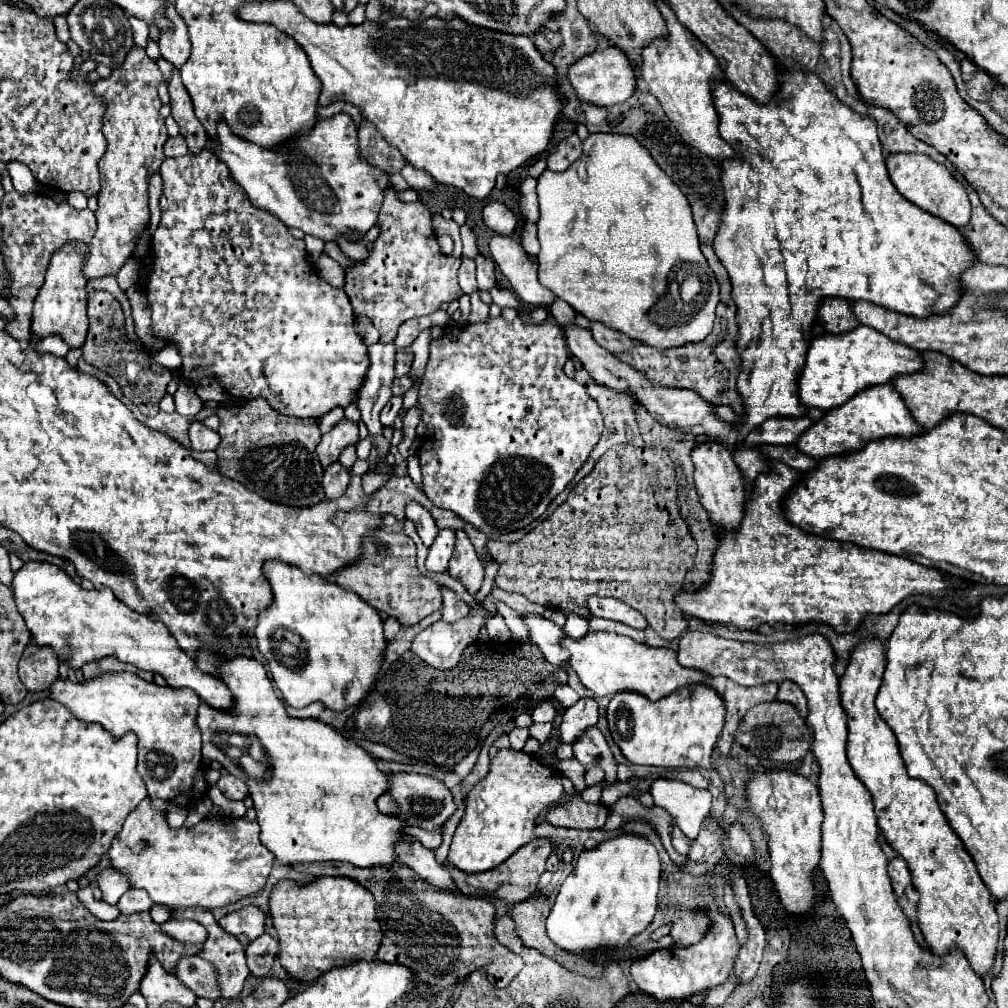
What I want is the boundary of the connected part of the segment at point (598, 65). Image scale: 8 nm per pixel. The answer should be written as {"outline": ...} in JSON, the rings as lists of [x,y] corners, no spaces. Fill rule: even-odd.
{"outline":[[[611,45],[603,51],[593,51],[591,55],[585,55],[577,63],[573,63],[571,69],[569,69],[569,81],[571,81],[579,99],[607,107],[607,105],[623,103],[635,93],[637,71],[635,71],[633,63],[629,61],[629,57],[625,53]]]}

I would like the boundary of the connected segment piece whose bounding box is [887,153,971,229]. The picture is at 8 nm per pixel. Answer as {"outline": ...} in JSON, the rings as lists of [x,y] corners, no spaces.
{"outline":[[[891,153],[887,157],[887,171],[893,185],[907,201],[915,203],[923,211],[947,221],[957,229],[963,229],[967,225],[971,217],[971,203],[967,199],[967,191],[957,179],[953,179],[945,165],[939,165],[933,159],[919,153]]]}

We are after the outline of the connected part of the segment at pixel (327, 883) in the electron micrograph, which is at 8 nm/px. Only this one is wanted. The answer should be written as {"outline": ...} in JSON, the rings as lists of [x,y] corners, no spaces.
{"outline":[[[319,877],[315,883],[301,887],[285,879],[285,881],[279,881],[279,885],[273,889],[269,907],[271,907],[269,913],[279,939],[279,959],[291,979],[313,983],[323,973],[335,967],[351,965],[355,961],[375,961],[375,953],[381,945],[383,933],[375,913],[375,899],[359,883],[345,877]]]}

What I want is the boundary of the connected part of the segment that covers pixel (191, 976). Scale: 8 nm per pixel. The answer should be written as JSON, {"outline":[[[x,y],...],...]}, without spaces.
{"outline":[[[183,957],[177,965],[177,979],[183,981],[191,991],[197,993],[197,997],[207,999],[219,999],[219,983],[215,977],[215,965],[201,957]]]}

